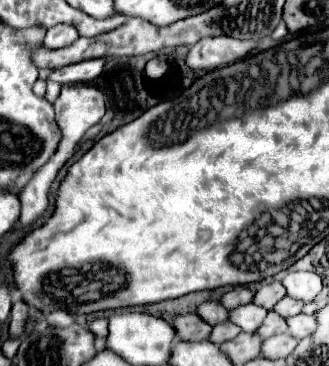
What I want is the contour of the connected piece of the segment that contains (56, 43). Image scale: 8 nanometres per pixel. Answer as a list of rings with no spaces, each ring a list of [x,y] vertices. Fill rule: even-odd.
[[[58,24],[58,26],[52,26],[52,30],[46,32],[46,38],[44,38],[44,46],[54,50],[54,48],[64,48],[68,44],[72,44],[74,40],[78,40],[78,30],[72,26],[72,24]]]

